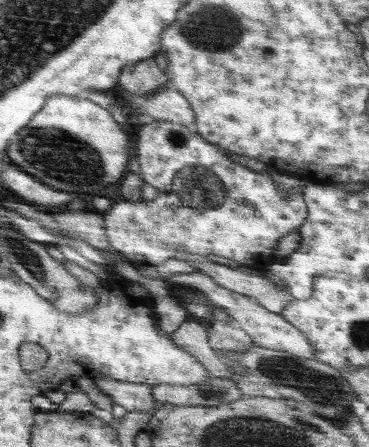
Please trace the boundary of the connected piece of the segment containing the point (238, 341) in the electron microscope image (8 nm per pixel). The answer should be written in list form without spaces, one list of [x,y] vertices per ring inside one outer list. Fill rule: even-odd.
[[[218,321],[208,325],[210,346],[215,352],[222,354],[242,354],[254,344],[239,326],[227,325]]]

